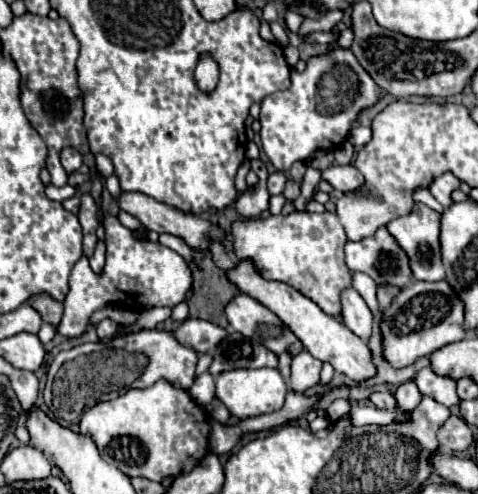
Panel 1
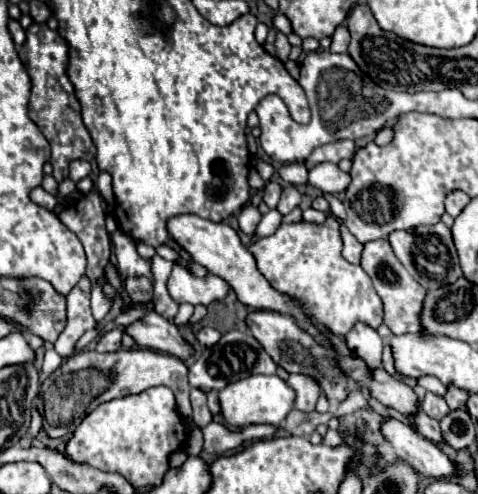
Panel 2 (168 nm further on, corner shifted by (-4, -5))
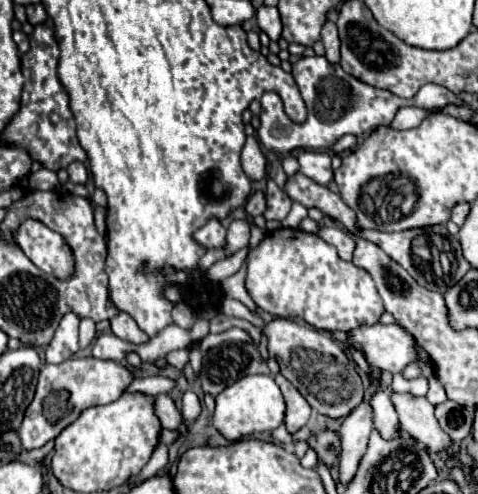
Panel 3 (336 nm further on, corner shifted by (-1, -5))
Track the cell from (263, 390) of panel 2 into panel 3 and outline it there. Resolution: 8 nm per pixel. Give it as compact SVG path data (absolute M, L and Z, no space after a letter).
M247 375L221 391L215 401L217 407L213 413L213 425L229 441L237 441L251 433L273 431L283 423L285 417L285 401L271 375Z

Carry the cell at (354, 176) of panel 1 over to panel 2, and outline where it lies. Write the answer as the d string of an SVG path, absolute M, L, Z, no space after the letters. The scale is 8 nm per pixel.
M320 163L308 173L308 181L310 181L310 185L318 187L322 193L334 195L334 193L346 191L352 177L344 171L340 171L340 167L334 163Z

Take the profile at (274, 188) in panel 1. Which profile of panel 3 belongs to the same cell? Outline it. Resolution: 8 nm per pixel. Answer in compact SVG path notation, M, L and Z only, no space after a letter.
M253 193L245 203L245 213L251 217L257 217L257 215L263 215L263 211L265 211L265 195Z

